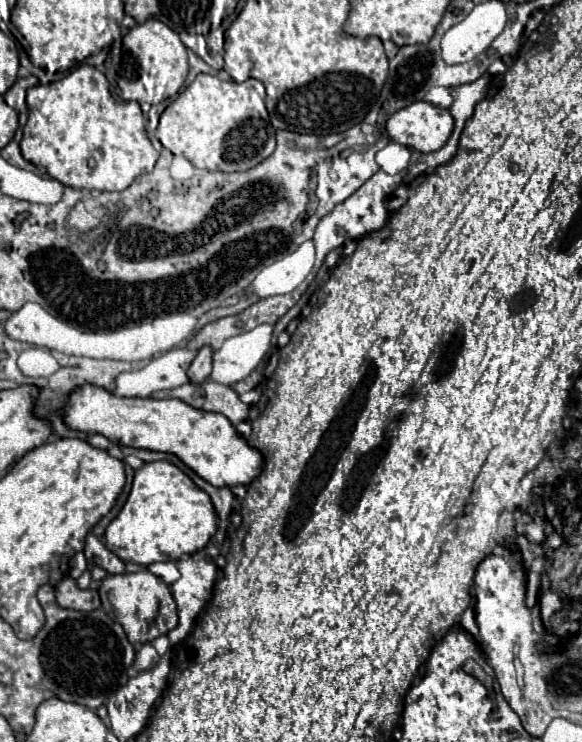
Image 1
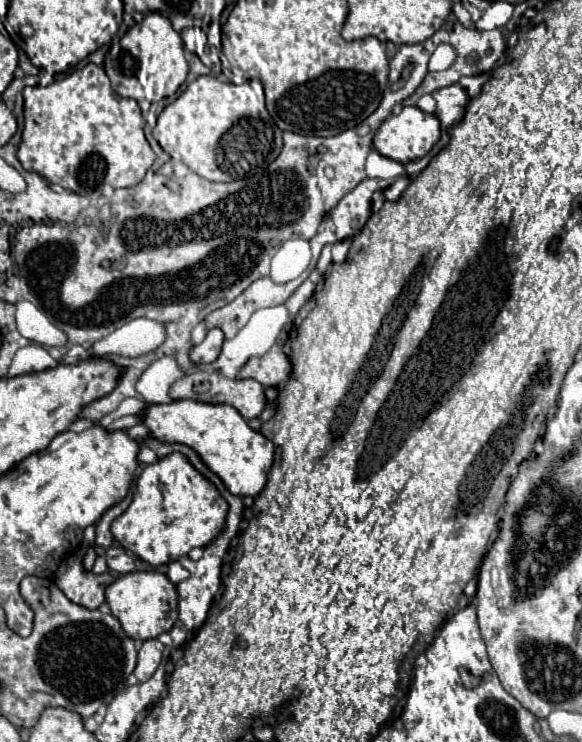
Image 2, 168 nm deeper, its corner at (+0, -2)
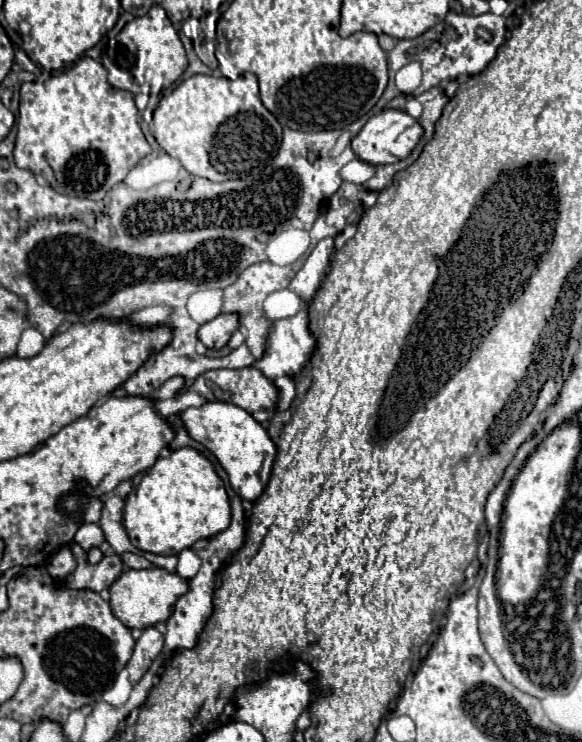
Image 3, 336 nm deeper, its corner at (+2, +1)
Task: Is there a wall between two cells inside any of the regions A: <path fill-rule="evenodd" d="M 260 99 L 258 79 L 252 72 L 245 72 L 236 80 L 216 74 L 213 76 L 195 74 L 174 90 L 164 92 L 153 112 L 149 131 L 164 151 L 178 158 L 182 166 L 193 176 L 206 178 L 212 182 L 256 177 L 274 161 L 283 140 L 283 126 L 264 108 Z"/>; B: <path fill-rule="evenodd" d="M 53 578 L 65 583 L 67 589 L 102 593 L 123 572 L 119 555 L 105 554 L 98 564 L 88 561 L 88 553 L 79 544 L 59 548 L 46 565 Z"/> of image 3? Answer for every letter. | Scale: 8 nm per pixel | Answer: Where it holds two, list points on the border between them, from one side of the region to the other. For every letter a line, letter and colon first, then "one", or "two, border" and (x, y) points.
A: one
B: two, border (69, 546), (75, 561), (75, 567), (61, 581)

